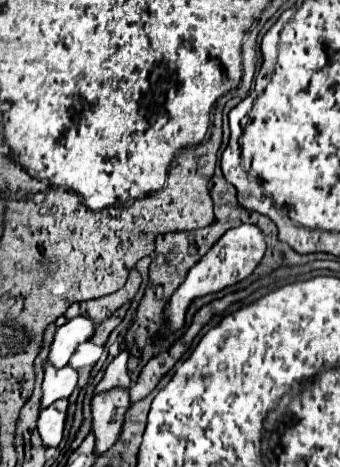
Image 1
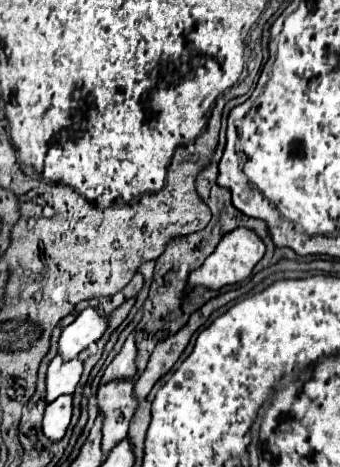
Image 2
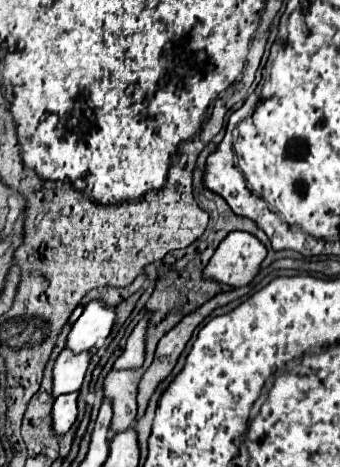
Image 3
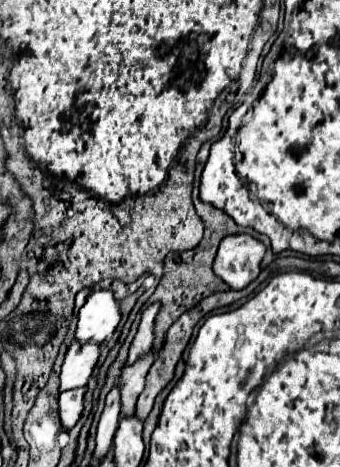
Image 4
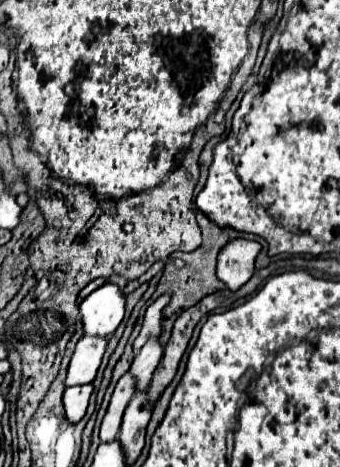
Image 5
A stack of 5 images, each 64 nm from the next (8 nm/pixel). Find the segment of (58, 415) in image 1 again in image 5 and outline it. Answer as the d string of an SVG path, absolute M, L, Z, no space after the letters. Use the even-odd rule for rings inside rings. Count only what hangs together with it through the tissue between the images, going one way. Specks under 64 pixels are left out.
M92 384L86 386L72 386L64 390L64 410L66 410L66 420L70 424L80 422L80 418L86 414L88 408L88 398L92 394Z

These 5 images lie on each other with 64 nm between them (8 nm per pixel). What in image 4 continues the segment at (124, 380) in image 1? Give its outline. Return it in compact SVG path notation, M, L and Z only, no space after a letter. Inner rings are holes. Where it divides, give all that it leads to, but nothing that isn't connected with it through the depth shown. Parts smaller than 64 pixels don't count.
M152 304L144 310L142 314L142 320L140 320L140 326L138 326L138 332L130 344L130 350L128 350L128 358L126 358L126 364L134 364L138 360L138 356L142 356L144 352L150 352L152 348L152 326L154 326L154 318L156 318L156 312L158 312L160 304Z

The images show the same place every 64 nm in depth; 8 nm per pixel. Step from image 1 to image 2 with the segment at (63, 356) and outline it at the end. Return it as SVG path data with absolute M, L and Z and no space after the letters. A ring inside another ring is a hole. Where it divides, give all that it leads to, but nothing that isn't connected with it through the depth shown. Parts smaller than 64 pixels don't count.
M92 308L80 312L76 320L62 330L58 340L58 356L64 356L64 360L76 358L88 344L96 342L104 334L106 320L108 318L102 318Z

